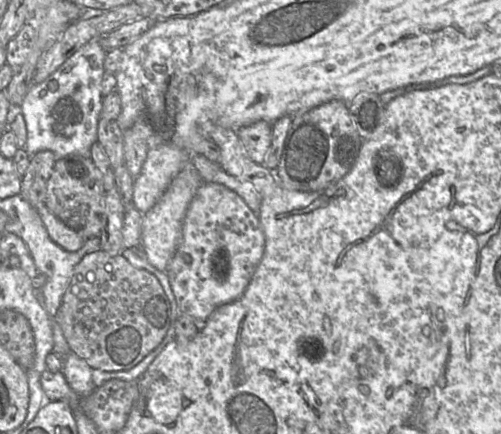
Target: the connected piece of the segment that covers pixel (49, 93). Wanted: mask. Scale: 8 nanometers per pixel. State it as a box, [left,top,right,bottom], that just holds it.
[20,38,107,160]

